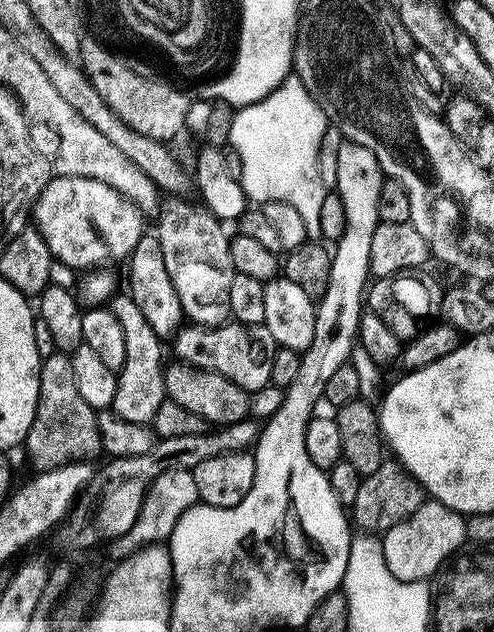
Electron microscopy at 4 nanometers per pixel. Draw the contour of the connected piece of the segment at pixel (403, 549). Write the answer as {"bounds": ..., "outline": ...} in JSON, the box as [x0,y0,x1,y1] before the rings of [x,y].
{"bounds":[381,499,467,581],"outline":[[[434,499],[424,500],[417,511],[407,513],[401,523],[388,529],[381,537],[385,563],[393,576],[402,581],[427,581],[434,578],[464,548],[466,541],[467,523],[464,514]]]}

